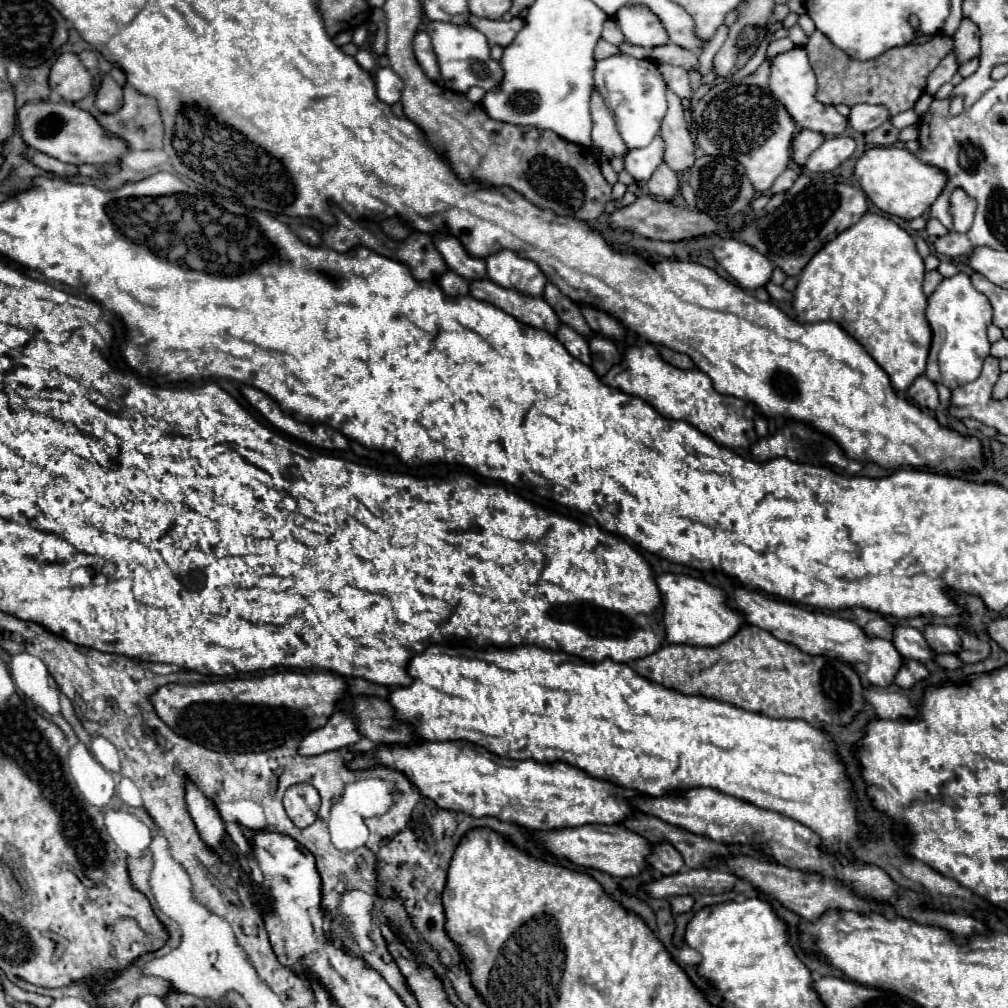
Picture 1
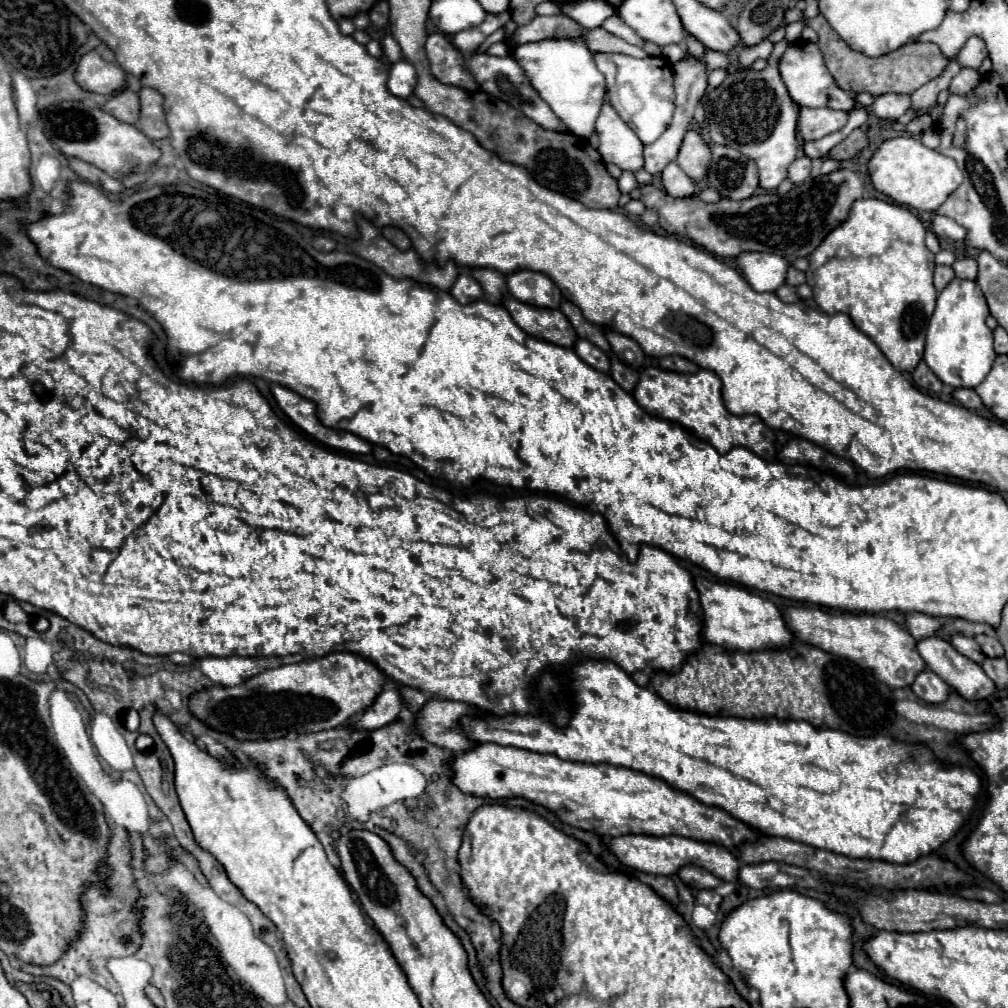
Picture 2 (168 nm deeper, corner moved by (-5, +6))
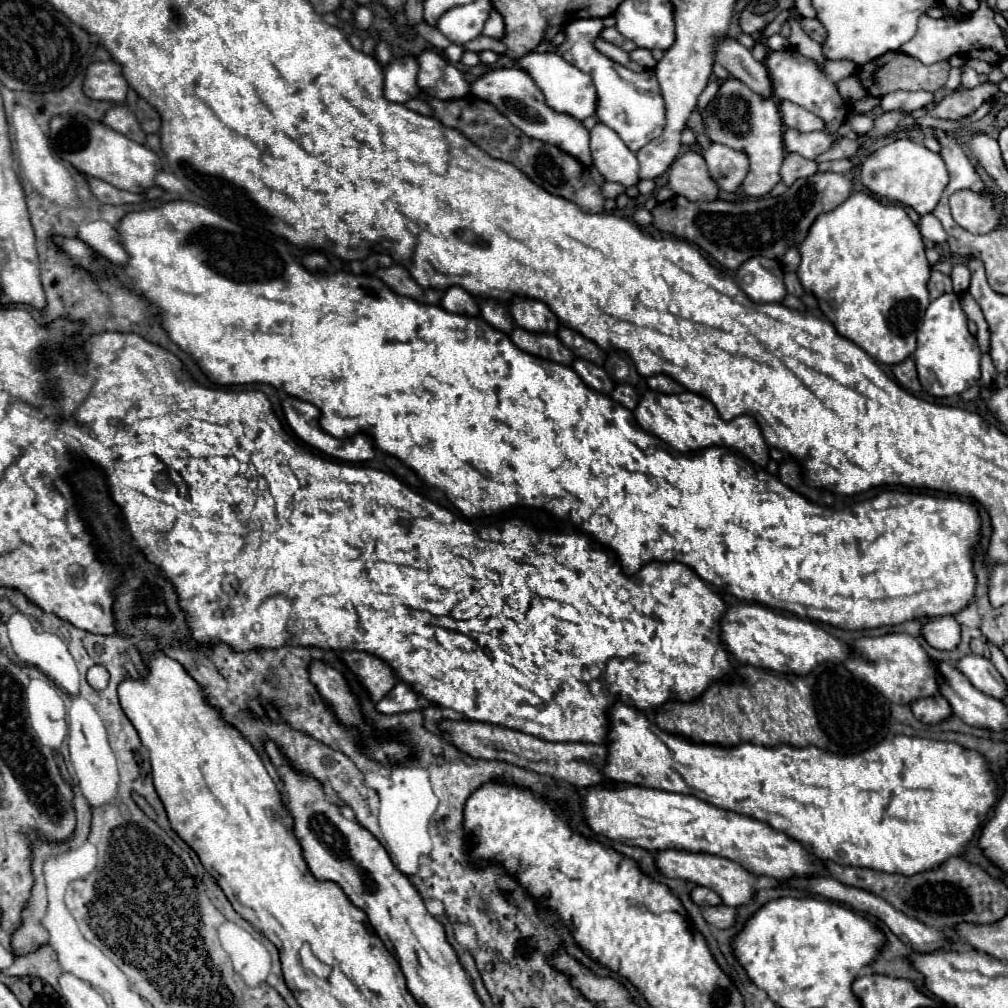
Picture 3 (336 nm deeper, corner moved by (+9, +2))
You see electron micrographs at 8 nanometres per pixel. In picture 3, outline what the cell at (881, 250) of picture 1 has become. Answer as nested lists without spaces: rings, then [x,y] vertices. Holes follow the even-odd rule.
[[[864,192],[852,194],[836,210],[818,216],[806,240],[800,244],[800,258],[798,278],[804,290],[818,298],[822,314],[842,336],[886,366],[900,364],[912,356],[916,348],[916,330],[920,328],[924,312],[930,304],[926,288],[930,264],[924,256],[922,236],[902,206],[882,204]]]

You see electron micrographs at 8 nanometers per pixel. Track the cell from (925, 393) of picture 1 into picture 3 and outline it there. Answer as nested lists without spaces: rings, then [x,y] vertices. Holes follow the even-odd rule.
[[[908,358],[896,366],[892,366],[892,372],[898,380],[898,384],[908,390],[908,392],[920,392],[922,386],[920,386],[920,380],[918,380],[918,372],[916,372],[916,366],[914,366],[914,360]]]

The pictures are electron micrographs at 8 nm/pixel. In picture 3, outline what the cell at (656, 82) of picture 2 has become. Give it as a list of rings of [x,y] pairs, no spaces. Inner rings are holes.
[[[582,18],[582,20],[570,22],[564,28],[566,42],[562,42],[556,48],[556,52],[566,62],[570,62],[572,66],[576,66],[582,72],[592,76],[594,86],[598,90],[598,108],[596,108],[598,120],[604,122],[608,128],[612,128],[632,152],[638,152],[644,144],[658,138],[664,130],[664,124],[666,124],[664,98],[660,94],[660,86],[654,76],[654,70],[648,68],[642,72],[634,72],[634,70],[606,58],[592,46],[592,42],[598,38],[602,28],[604,28],[604,24],[600,18]]]

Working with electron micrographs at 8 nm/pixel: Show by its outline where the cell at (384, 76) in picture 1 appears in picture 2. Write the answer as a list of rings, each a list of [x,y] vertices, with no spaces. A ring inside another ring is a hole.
[[[400,60],[392,66],[388,78],[388,90],[398,98],[408,98],[416,86],[416,68],[408,60]]]

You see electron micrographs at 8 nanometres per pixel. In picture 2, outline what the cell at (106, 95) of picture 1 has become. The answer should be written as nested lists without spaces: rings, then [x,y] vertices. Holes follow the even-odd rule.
[[[124,88],[118,96],[112,96],[106,104],[104,110],[108,114],[112,114],[114,118],[118,118],[120,122],[126,124],[136,124],[138,116],[140,116],[140,98],[136,92]]]

